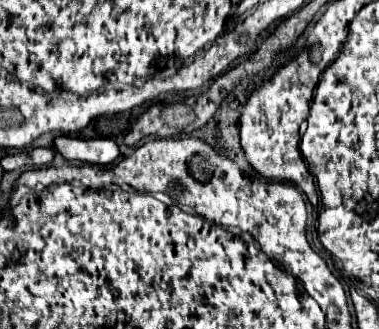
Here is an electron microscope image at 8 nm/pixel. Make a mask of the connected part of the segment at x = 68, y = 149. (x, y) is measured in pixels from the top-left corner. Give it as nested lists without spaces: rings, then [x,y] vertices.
[[[58,135],[54,139],[58,153],[68,161],[84,161],[92,165],[110,165],[120,155],[118,145],[112,139],[78,139]]]

